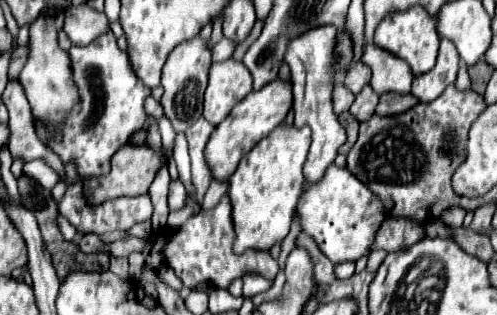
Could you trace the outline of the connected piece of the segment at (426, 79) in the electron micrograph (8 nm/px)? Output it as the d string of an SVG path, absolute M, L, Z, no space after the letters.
M442 39L440 51L438 51L438 61L436 61L434 69L414 77L410 93L414 97L418 97L420 103L430 103L430 101L438 99L442 95L442 91L446 89L446 85L452 85L456 81L456 73L460 67L458 63L460 63L460 59L458 59L454 45L446 39Z

